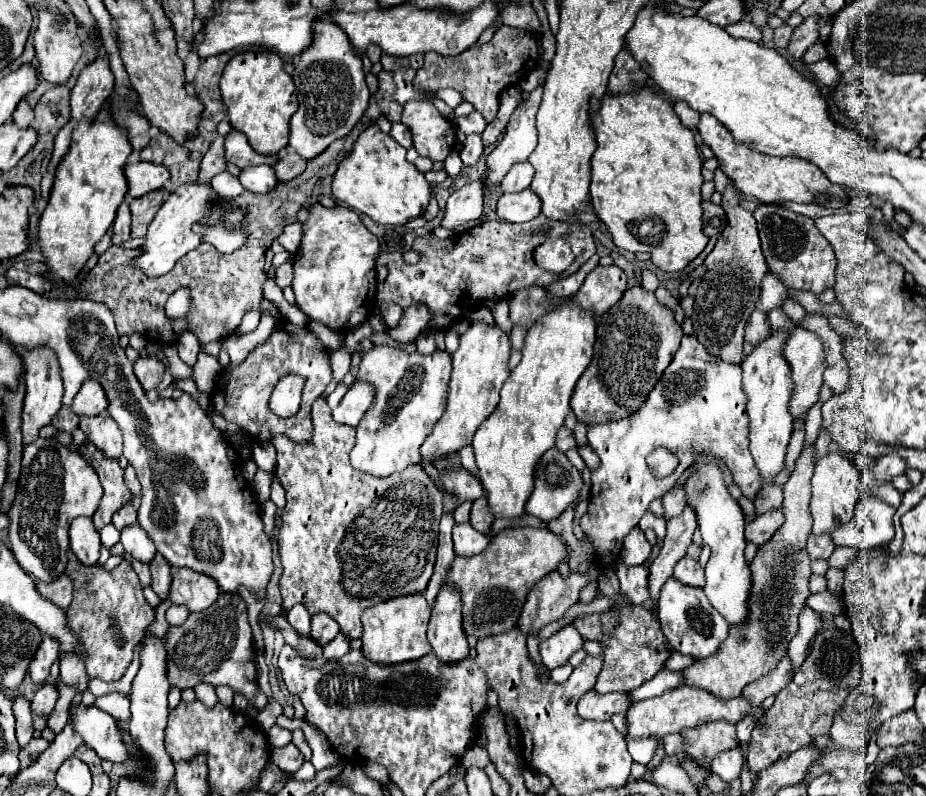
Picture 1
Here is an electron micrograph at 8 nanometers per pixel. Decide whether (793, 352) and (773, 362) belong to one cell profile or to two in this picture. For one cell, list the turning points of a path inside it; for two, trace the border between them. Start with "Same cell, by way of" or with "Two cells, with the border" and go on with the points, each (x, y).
Two cells, with the border (790, 332), (788, 339), (784, 342), (782, 355), (791, 368), (793, 388), (788, 408), (794, 422)

